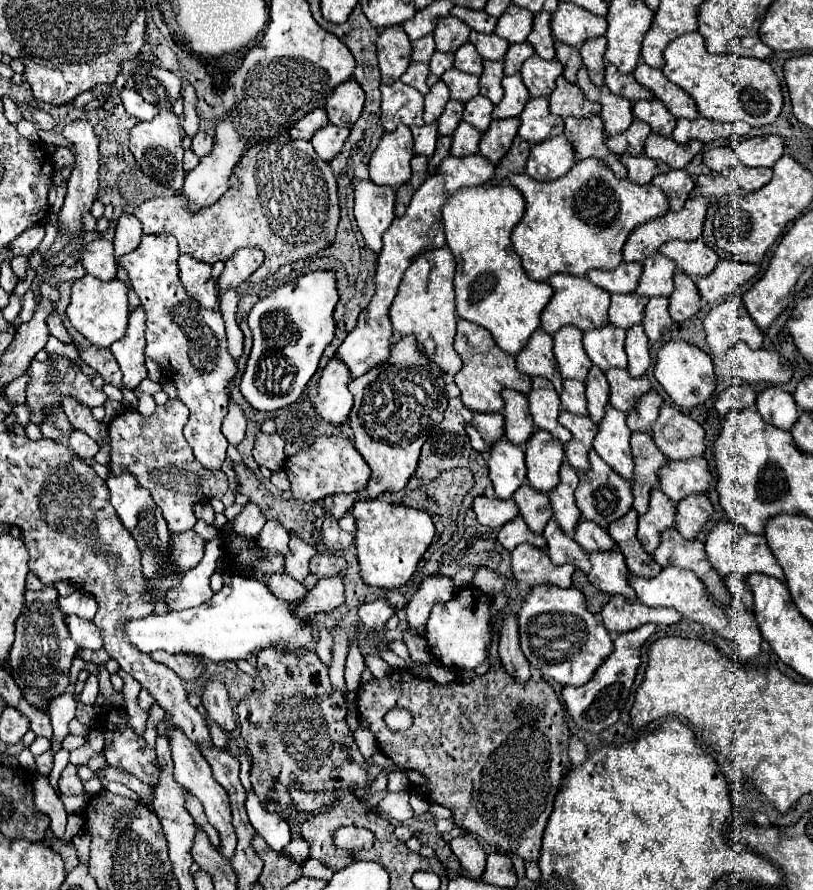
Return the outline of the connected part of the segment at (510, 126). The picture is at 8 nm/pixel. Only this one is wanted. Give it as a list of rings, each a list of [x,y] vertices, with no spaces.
[[[519,117],[503,119],[503,121],[493,121],[489,131],[481,137],[479,153],[483,157],[487,157],[491,163],[499,163],[507,155],[507,149],[511,147],[513,137],[519,131],[519,125],[521,125]]]

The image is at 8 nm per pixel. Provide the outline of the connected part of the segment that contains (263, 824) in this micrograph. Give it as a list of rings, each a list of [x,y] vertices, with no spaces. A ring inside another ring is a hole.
[[[253,789],[247,791],[247,801],[245,801],[245,809],[247,809],[247,815],[249,815],[249,821],[251,825],[255,827],[255,831],[267,841],[267,845],[281,853],[289,843],[291,843],[291,829],[287,825],[287,821],[283,821],[279,815],[273,815],[273,813],[267,813],[259,799],[255,797]]]

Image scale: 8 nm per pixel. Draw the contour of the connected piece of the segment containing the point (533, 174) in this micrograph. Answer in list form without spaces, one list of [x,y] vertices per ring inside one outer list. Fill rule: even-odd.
[[[559,135],[531,149],[525,175],[535,181],[553,181],[565,175],[575,165],[571,143]]]

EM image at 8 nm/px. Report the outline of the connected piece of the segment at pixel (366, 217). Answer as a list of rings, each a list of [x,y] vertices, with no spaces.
[[[359,181],[355,187],[355,219],[365,245],[379,253],[381,237],[395,219],[395,191],[373,181]]]

